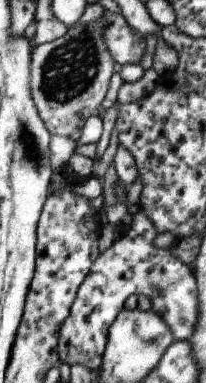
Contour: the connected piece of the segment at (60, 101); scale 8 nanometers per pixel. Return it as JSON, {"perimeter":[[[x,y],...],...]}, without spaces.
{"perimeter":[[[102,16],[88,24],[73,25],[59,39],[33,44],[30,55],[30,96],[37,115],[50,136],[67,137],[79,130],[82,110],[97,110],[109,78],[117,66],[103,44],[101,33],[108,20]]]}

